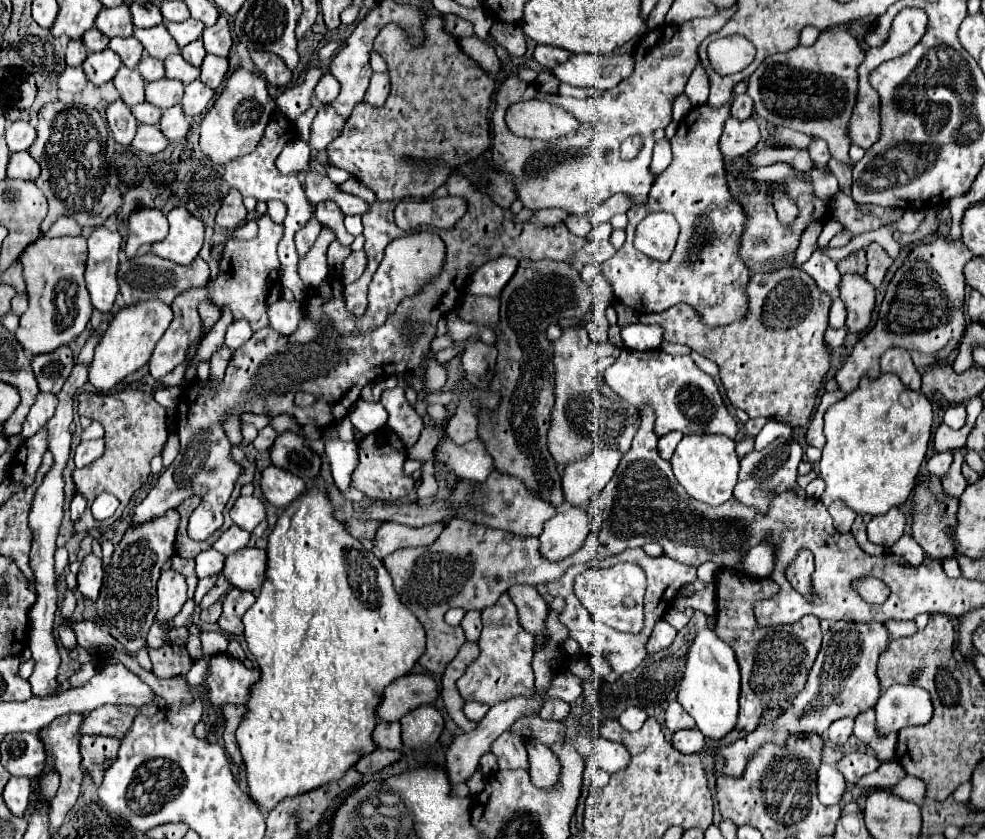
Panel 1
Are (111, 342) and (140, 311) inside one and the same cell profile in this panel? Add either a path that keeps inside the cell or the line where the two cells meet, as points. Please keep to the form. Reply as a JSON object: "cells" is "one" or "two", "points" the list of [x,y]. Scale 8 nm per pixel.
{"cells":"one","points":[[129,329]]}

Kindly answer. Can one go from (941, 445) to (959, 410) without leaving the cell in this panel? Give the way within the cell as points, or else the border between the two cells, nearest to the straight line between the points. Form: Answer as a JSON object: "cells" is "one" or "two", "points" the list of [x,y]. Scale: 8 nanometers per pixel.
{"cells":"two","points":[[940,422],[945,423],[950,429],[953,430],[960,430],[964,425],[966,425]]}

